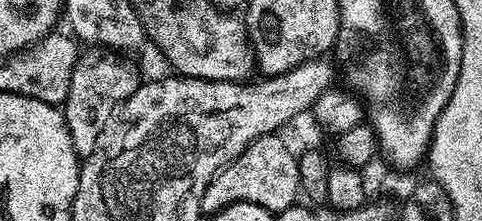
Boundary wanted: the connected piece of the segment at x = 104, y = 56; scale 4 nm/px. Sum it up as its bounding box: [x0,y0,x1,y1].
[62,49,142,157]

